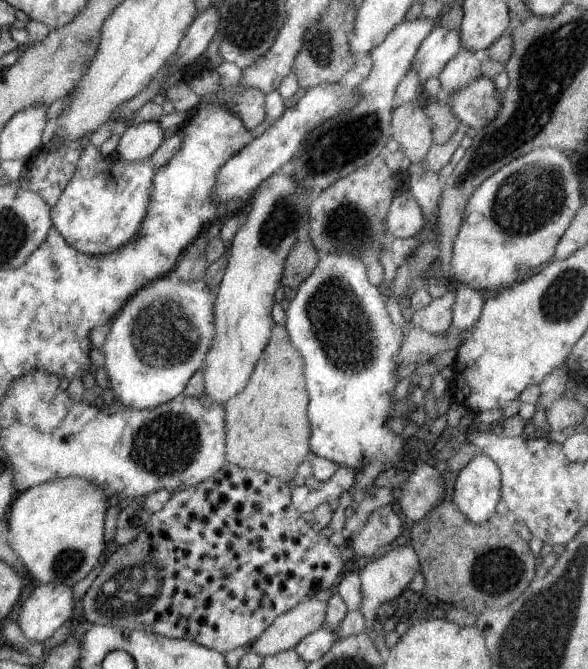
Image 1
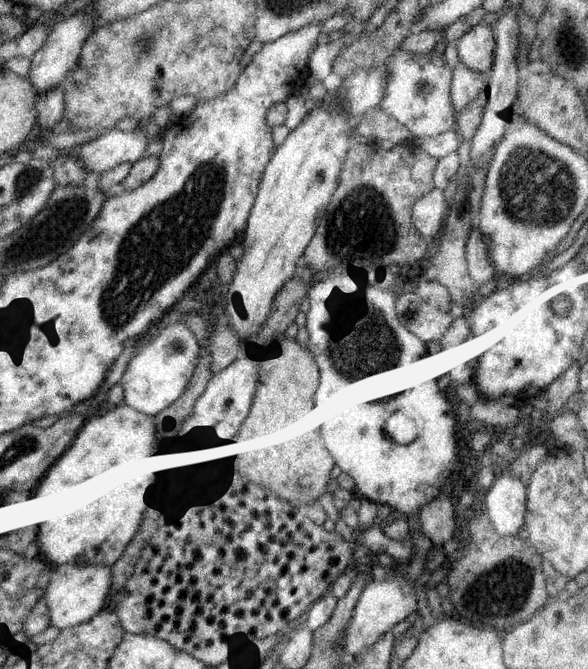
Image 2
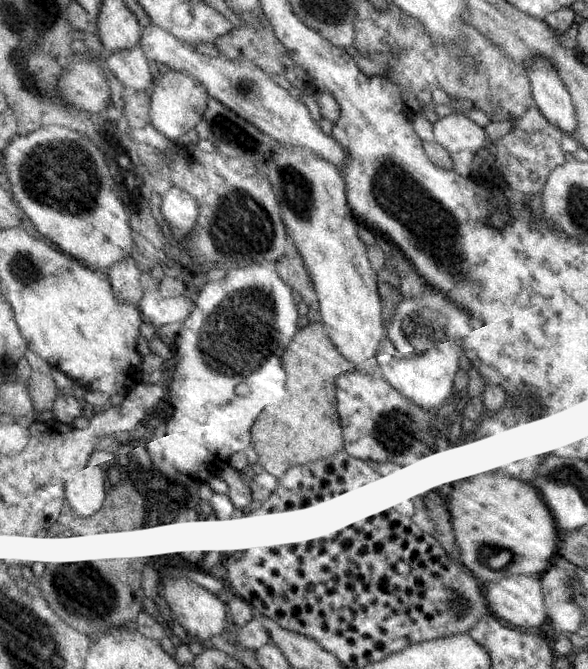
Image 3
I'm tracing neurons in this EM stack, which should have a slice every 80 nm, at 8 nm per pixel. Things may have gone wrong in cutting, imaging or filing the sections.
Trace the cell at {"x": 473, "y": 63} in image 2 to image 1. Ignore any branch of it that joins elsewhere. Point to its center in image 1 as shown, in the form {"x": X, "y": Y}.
{"x": 486, "y": 18}

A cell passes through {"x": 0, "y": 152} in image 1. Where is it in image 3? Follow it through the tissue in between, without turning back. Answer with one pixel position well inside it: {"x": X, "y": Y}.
{"x": 549, "y": 96}

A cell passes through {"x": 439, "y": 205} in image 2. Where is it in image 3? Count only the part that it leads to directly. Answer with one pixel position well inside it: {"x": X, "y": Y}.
{"x": 178, "y": 208}

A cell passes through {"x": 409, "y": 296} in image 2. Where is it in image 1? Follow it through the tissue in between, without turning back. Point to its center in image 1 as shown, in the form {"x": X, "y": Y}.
{"x": 436, "y": 319}

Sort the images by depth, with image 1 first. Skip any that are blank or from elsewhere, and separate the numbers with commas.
1, 3, 2

